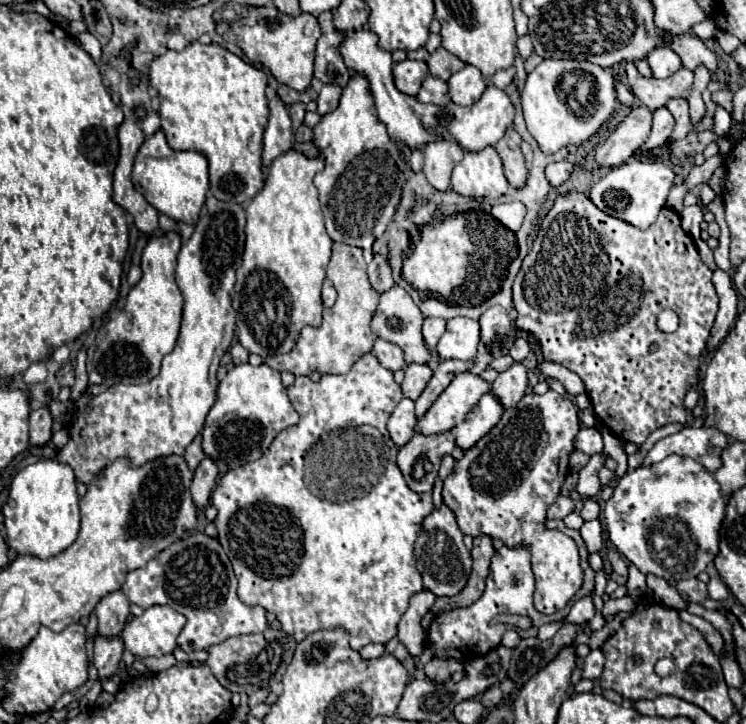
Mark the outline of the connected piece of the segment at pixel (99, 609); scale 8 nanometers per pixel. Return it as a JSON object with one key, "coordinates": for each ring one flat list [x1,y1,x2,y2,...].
{"coordinates":[[122,591,110,593,100,599,100,603,94,609,94,615,98,619,100,637,116,637,122,633,122,629,126,625,126,617,130,615,128,605,130,603]]}

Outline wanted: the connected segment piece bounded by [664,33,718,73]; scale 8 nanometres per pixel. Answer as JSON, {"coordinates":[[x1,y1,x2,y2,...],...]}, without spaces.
{"coordinates":[[664,33,668,39,668,47,674,49,682,57,682,65,690,71,694,71,698,65,708,67,712,73,716,71,716,55,710,51,702,39,690,35,690,33,680,33,680,37,672,37,672,33]]}

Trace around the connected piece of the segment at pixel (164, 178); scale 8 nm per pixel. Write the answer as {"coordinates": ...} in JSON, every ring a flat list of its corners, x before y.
{"coordinates":[[156,131,148,141,142,143,136,161,134,161,134,171,132,171,132,183,140,193,144,193,144,199,162,215,168,215,174,221,182,221,188,225,194,225,200,217,200,211,206,203,206,193,208,193,208,161,202,153,196,151,174,151,168,147,164,133]]}

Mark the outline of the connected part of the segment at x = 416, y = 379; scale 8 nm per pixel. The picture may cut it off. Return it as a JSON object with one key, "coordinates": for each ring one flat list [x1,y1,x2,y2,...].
{"coordinates":[[412,363,406,367,406,377,402,381,402,393,404,397,416,401,420,397,420,393,424,391,424,387,428,385,432,377,432,369,428,365,418,365,418,363]]}

